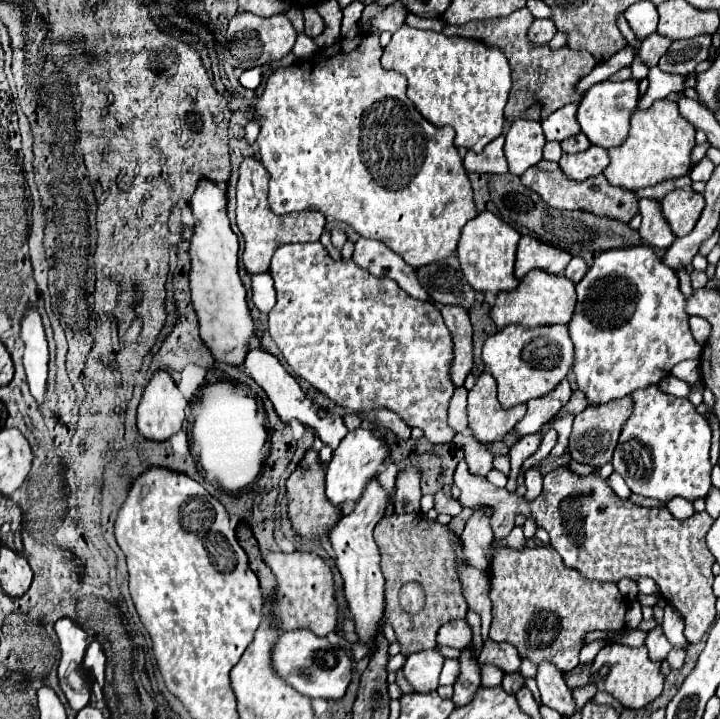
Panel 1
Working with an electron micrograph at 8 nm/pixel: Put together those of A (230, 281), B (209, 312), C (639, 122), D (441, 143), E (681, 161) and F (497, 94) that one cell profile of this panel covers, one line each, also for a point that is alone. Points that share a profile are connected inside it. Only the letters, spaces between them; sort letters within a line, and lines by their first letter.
A B
C E
D
F

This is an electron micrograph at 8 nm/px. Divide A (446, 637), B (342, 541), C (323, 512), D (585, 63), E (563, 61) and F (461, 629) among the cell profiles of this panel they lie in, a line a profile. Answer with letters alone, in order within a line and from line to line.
A F
B
C
D E

